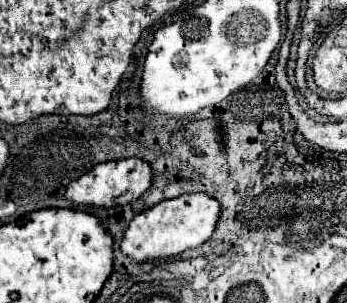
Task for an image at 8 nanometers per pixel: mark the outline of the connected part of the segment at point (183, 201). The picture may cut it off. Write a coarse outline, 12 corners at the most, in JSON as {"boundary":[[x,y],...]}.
{"boundary":[[205,193],[165,199],[133,217],[121,253],[175,257],[215,231]]}

